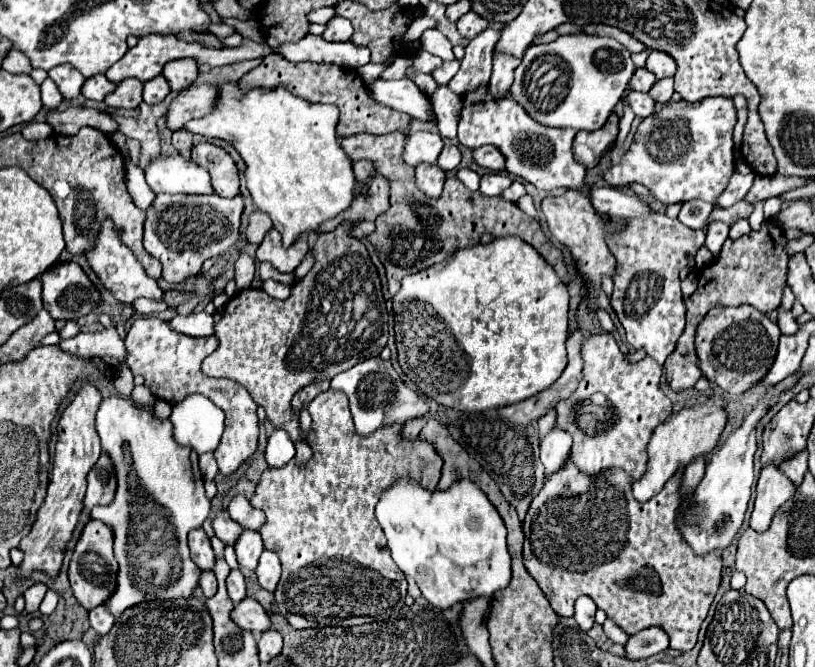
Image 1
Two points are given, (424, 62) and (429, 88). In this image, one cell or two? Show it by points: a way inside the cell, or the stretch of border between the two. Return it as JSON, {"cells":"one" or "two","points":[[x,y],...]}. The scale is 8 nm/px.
{"cells":"two","points":[[412,66],[420,73],[431,74]]}

